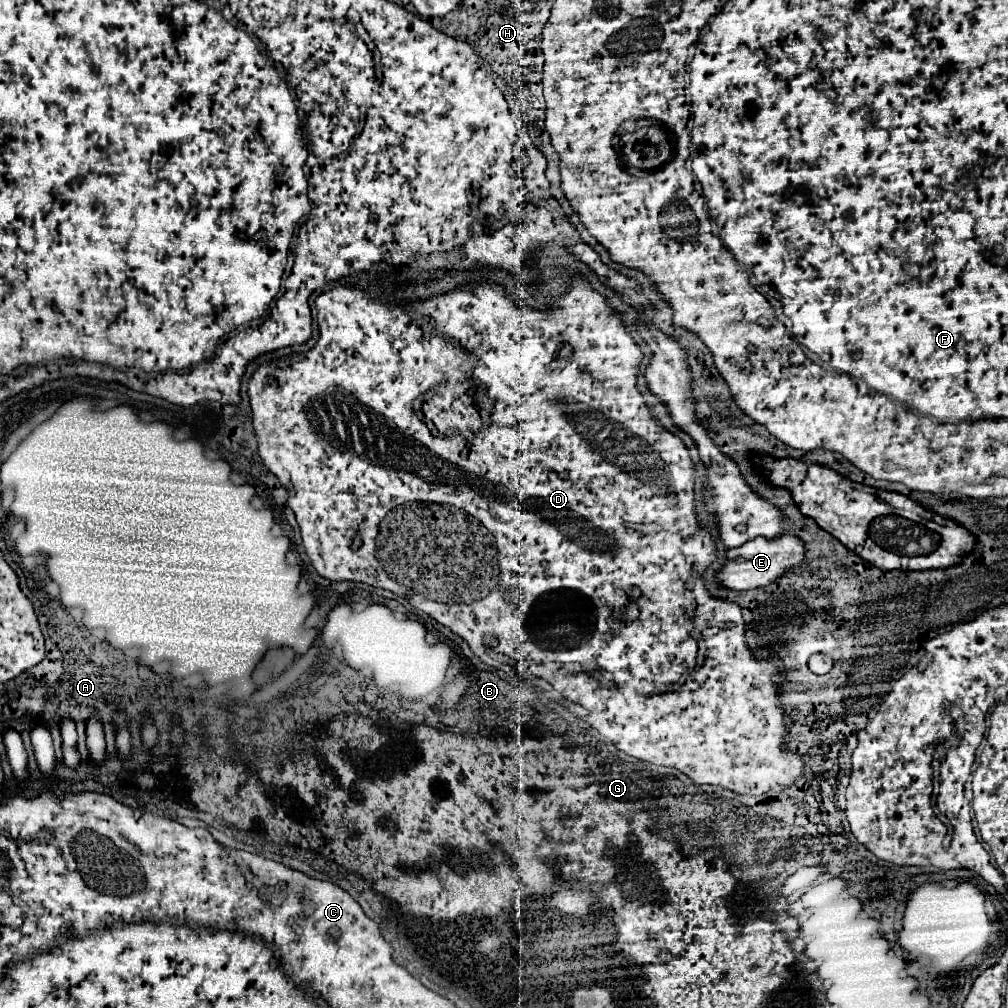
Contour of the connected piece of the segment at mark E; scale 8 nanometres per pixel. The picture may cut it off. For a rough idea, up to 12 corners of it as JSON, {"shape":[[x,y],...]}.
{"shape":[[793,534],[727,552],[731,590],[765,588],[805,558]]}

